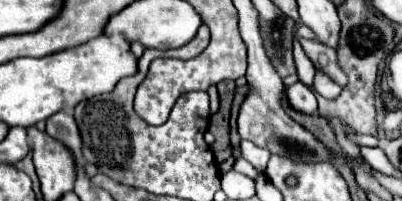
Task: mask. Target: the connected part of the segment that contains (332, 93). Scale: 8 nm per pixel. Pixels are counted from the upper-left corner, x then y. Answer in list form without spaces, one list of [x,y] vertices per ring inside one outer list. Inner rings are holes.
[[[317,71],[317,75],[315,75],[315,91],[325,99],[337,99],[339,93],[341,93],[341,87],[335,81],[331,81],[325,73]]]

